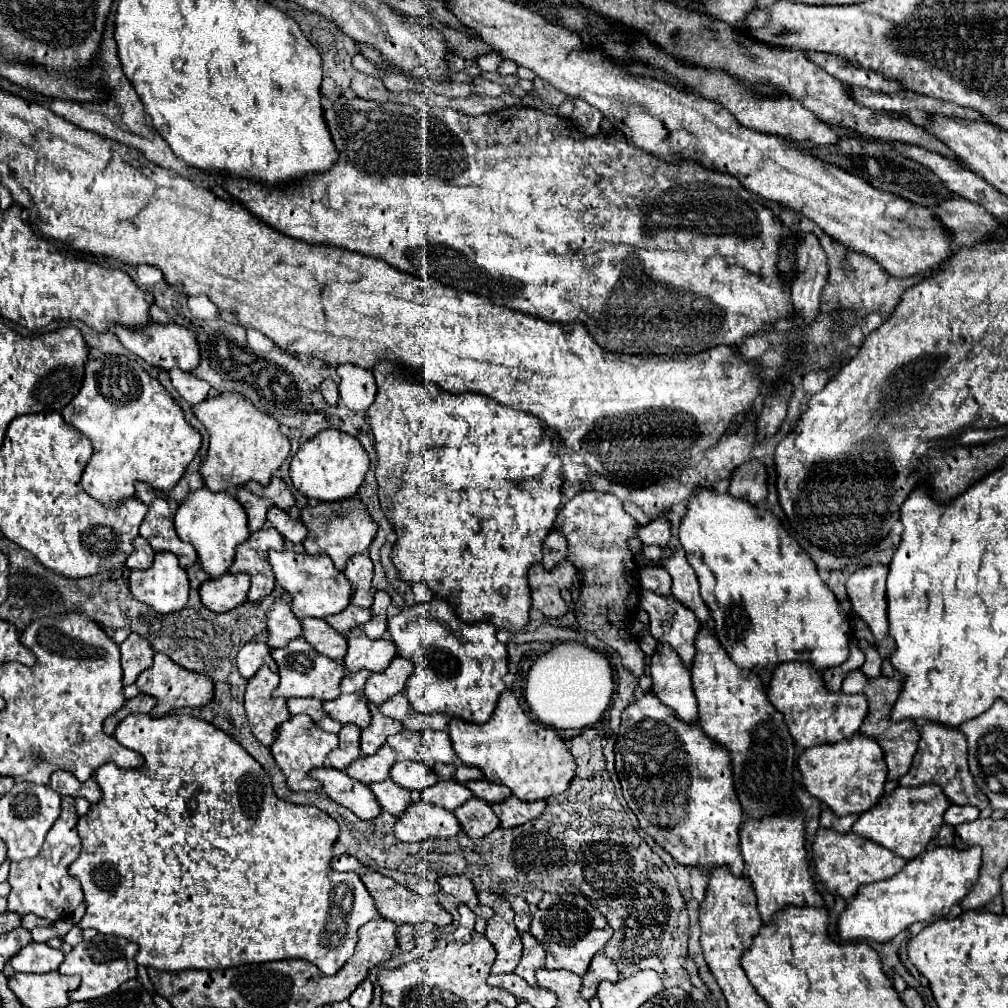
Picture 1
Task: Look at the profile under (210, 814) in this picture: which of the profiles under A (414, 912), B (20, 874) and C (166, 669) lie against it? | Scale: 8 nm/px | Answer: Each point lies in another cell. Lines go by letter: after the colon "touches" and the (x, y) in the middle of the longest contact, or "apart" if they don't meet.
A: touches (359, 879)
B: touches (75, 859)
C: touches (162, 715)

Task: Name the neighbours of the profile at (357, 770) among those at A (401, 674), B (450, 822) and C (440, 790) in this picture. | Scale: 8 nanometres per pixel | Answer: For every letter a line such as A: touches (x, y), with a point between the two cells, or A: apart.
A: apart
B: apart
C: apart

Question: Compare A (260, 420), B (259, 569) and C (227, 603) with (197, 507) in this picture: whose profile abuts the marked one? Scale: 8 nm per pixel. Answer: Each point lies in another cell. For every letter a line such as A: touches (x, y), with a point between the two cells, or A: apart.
A: touches (214, 491)
B: touches (236, 549)
C: touches (219, 576)

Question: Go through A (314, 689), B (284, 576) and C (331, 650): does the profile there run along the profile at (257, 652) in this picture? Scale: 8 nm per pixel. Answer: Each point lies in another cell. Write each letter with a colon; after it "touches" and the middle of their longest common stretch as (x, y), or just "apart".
A: touches (274, 660)
B: apart
C: apart

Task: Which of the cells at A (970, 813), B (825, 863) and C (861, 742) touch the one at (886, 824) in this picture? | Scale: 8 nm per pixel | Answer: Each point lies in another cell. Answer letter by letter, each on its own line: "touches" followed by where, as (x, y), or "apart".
A: touches (944, 813)
B: touches (879, 845)
C: touches (871, 806)

